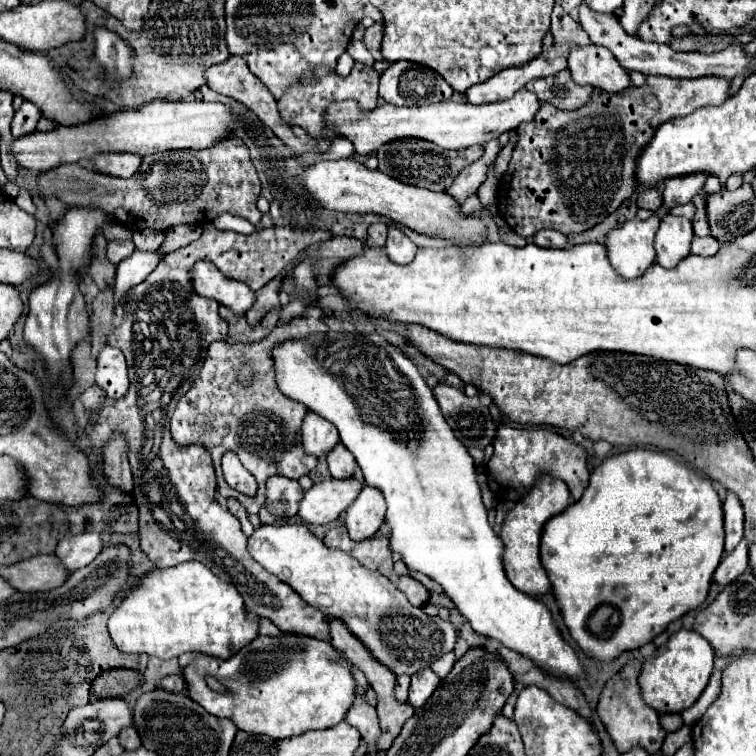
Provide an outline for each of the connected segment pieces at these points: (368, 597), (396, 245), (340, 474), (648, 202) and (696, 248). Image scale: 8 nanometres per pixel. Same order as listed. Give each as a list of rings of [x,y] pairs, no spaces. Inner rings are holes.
[[[304,523],[260,525],[248,537],[248,551],[306,603],[320,609],[330,619],[340,619],[370,655],[396,675],[414,675],[454,649],[456,631],[450,621],[428,617],[420,607],[412,607],[390,579],[364,569],[348,553],[326,547]]]
[[[388,227],[388,241],[386,241],[386,253],[390,257],[390,261],[398,263],[398,265],[406,265],[414,259],[418,247],[396,227]]]
[[[338,443],[338,445],[326,455],[326,461],[328,461],[330,475],[332,475],[334,479],[348,479],[348,477],[352,477],[354,467],[356,467],[356,459],[352,457],[350,451],[346,451],[346,447],[344,447],[342,443]]]
[[[658,187],[646,189],[644,193],[638,195],[638,207],[642,207],[642,209],[658,211],[660,205],[662,205],[662,189],[658,189]]]
[[[708,235],[708,237],[694,237],[690,253],[702,255],[702,257],[710,257],[710,255],[716,255],[718,247],[720,247],[720,243],[712,235]]]

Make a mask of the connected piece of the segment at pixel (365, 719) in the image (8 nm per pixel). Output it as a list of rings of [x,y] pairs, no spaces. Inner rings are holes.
[[[356,665],[352,667],[352,675],[354,675],[354,681],[356,681],[356,699],[354,699],[354,703],[350,705],[344,721],[350,723],[350,725],[354,725],[354,727],[360,731],[362,739],[364,739],[366,745],[368,745],[368,755],[376,755],[378,751],[376,751],[374,743],[376,743],[378,731],[380,731],[378,715],[376,715],[376,709],[364,699],[364,695],[366,695],[366,691],[368,691],[370,685],[368,685],[368,681],[364,679],[364,673],[362,673]]]

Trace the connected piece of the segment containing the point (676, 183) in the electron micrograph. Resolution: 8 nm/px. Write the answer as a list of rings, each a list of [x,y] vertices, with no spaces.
[[[698,171],[696,175],[680,175],[676,179],[664,181],[664,207],[672,209],[682,203],[690,203],[694,195],[700,193],[706,181],[706,173]]]

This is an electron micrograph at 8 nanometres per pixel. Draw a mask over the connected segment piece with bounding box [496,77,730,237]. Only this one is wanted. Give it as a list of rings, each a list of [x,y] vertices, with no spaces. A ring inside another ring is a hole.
[[[648,77],[644,87],[628,87],[624,93],[618,95],[594,89],[592,99],[576,111],[560,111],[550,103],[542,103],[536,117],[516,129],[518,145],[512,153],[510,167],[496,189],[500,215],[510,225],[510,229],[522,237],[532,237],[540,229],[556,229],[564,235],[592,229],[610,213],[614,213],[620,203],[636,189],[636,159],[654,137],[656,127],[666,123],[668,119],[690,115],[700,107],[724,103],[728,99],[728,89],[730,81],[720,77]]]

